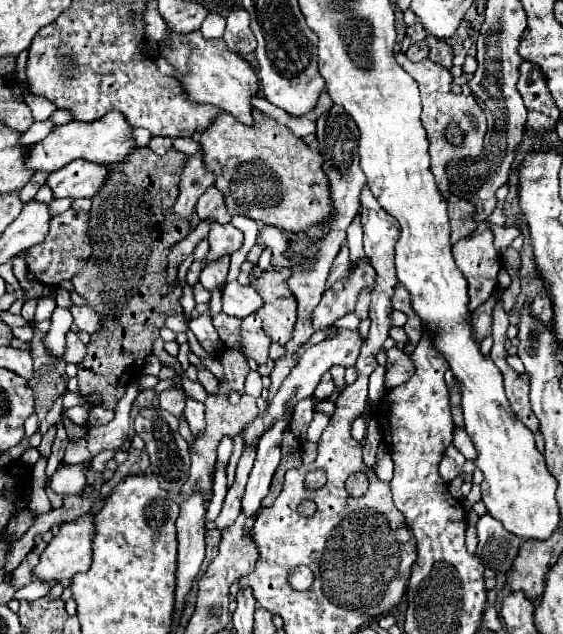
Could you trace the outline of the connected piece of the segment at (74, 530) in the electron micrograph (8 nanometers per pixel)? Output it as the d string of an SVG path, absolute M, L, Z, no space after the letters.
M85 514L73 522L65 522L53 536L49 546L43 550L39 564L33 568L33 578L43 582L69 580L77 572L89 570L91 564L91 540L93 540L93 514Z

